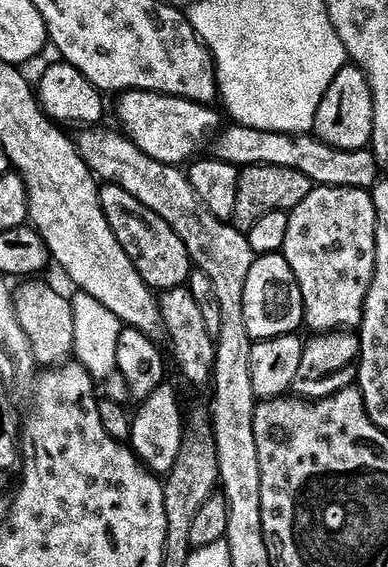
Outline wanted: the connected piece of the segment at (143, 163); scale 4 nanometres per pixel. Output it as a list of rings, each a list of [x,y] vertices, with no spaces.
[[[84,129],[79,136],[75,136],[74,142],[76,148],[80,150],[82,161],[86,161],[86,165],[91,169],[93,175],[101,184],[109,187],[117,187],[118,189],[126,189],[126,193],[130,193],[130,197],[134,197],[134,201],[142,201],[142,205],[146,205],[146,209],[154,209],[154,213],[158,213],[158,217],[162,217],[162,221],[166,221],[166,225],[170,225],[170,229],[174,229],[174,233],[178,233],[178,237],[182,237],[182,245],[186,245],[188,256],[192,258],[195,270],[206,273],[206,277],[210,277],[210,281],[214,285],[214,293],[218,293],[218,309],[222,309],[222,325],[218,329],[216,335],[230,335],[230,329],[246,329],[246,313],[244,312],[244,294],[246,293],[246,276],[250,273],[250,265],[256,260],[257,255],[250,249],[250,241],[247,234],[240,231],[237,227],[233,227],[231,222],[214,217],[206,209],[206,205],[202,205],[202,201],[198,197],[198,193],[194,193],[194,185],[190,185],[187,174],[179,166],[172,166],[170,164],[163,164],[162,161],[156,161],[153,157],[148,157],[146,153],[138,147],[138,145],[131,142],[127,135],[114,131],[100,131],[104,129]]]

